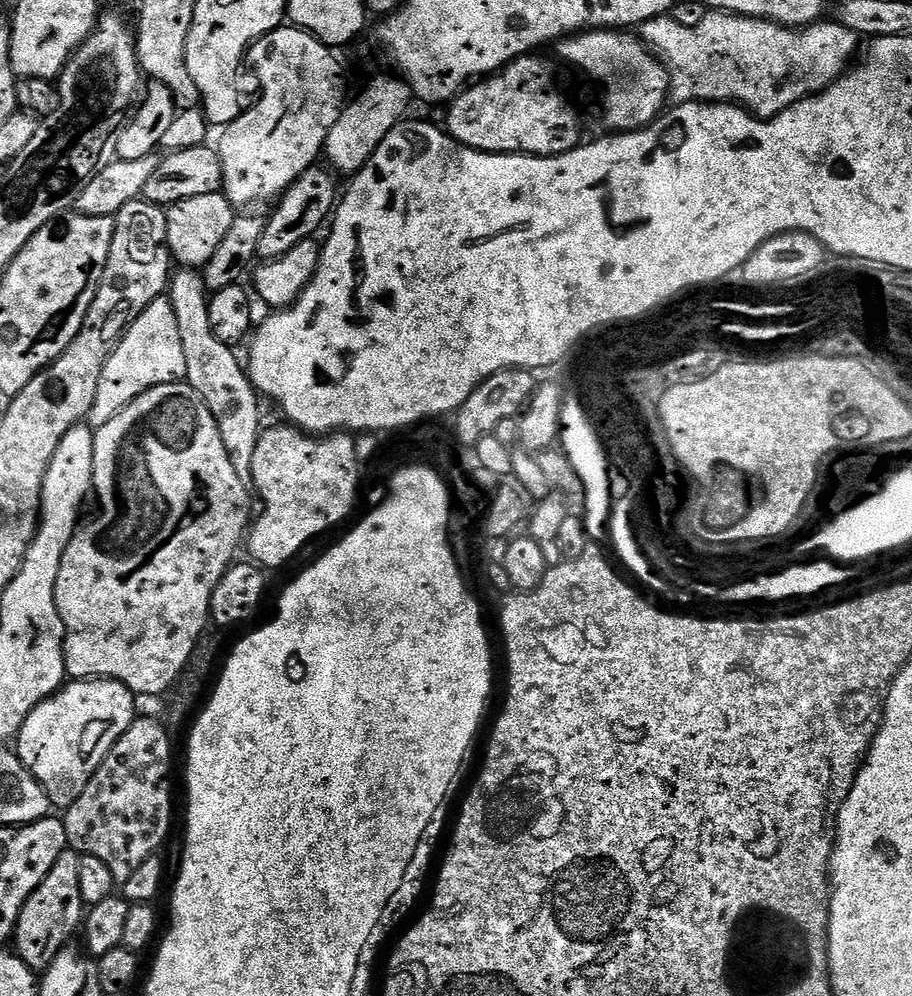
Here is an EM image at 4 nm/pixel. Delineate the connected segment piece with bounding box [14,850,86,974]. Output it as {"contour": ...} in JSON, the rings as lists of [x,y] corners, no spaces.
{"contour":[[[65,850],[54,862],[50,874],[42,878],[42,886],[26,898],[26,906],[18,914],[18,926],[14,937],[16,955],[30,966],[33,972],[43,974],[54,962],[54,958],[69,943],[72,935],[77,935],[86,915],[86,906],[82,902],[82,890],[78,890],[78,862],[81,855],[75,850]]]}

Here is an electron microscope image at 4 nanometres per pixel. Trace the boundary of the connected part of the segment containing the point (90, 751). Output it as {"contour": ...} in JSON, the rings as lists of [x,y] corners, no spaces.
{"contour":[[[72,680],[29,714],[14,741],[14,751],[40,783],[53,809],[74,806],[94,770],[136,719],[136,703],[134,693],[117,680]]]}

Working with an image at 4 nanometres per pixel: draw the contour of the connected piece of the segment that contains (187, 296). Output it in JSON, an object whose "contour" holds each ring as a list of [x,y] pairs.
{"contour":[[[180,268],[173,271],[166,289],[166,299],[174,306],[174,318],[178,321],[178,335],[182,338],[182,350],[186,350],[186,382],[206,402],[210,414],[214,414],[214,422],[218,426],[218,434],[222,434],[222,446],[226,446],[226,454],[230,454],[230,463],[238,474],[238,478],[251,481],[254,466],[254,446],[258,446],[258,438],[262,431],[260,424],[260,403],[252,379],[248,377],[245,365],[235,356],[233,345],[218,342],[214,338],[214,329],[210,327],[210,310],[208,309],[209,291],[204,286],[204,277],[199,271]]]}

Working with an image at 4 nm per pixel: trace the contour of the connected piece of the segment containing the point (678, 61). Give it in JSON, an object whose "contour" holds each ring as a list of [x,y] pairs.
{"contour":[[[714,10],[692,27],[679,25],[668,14],[656,17],[641,25],[640,36],[668,71],[669,101],[673,105],[735,102],[746,107],[757,119],[772,120],[805,97],[823,92],[847,69],[846,64],[857,50],[860,37],[834,20],[826,21],[795,29],[771,20]]]}

